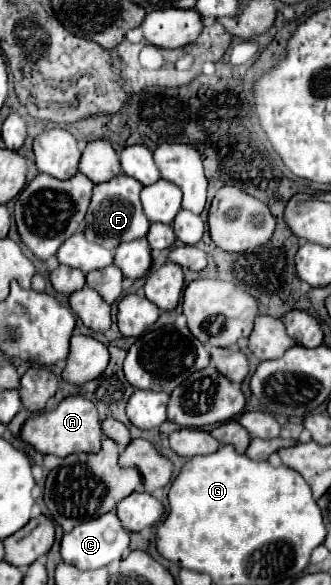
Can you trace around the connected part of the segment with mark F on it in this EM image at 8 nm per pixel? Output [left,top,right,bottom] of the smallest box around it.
[85,175,151,251]

